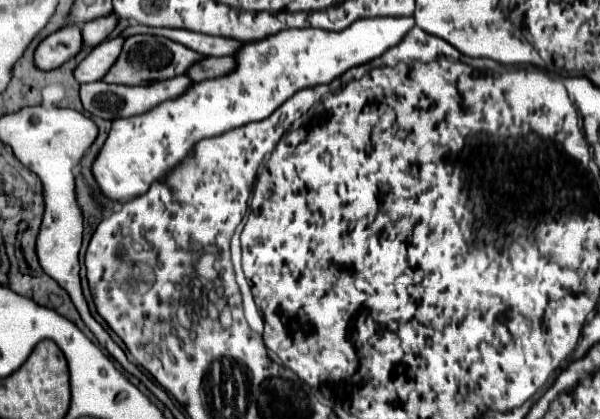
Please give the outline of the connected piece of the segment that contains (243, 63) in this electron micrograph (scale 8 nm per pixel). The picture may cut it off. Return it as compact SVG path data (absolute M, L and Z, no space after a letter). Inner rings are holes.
M374 17L354 21L354 25L342 33L286 29L258 41L242 43L232 55L236 67L228 75L192 83L180 97L164 101L148 113L114 119L108 139L92 165L92 175L102 195L118 203L144 195L152 183L164 183L168 175L192 155L200 139L216 137L270 117L296 91L330 83L348 69L380 57L390 47L398 45L414 25L414 17Z

